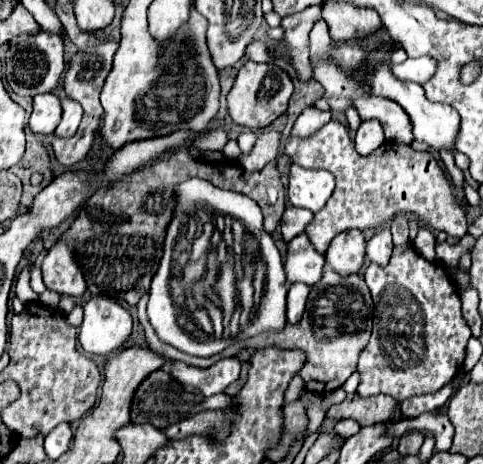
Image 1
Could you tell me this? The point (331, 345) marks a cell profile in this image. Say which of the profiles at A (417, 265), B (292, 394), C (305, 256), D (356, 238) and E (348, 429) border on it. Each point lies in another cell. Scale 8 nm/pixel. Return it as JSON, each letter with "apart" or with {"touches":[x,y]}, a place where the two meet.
{"A":{"touches":[372,320]},"B":{"touches":[303,382]},"C":{"touches":[319,278]},"D":{"touches":[340,273]},"E":"apart"}

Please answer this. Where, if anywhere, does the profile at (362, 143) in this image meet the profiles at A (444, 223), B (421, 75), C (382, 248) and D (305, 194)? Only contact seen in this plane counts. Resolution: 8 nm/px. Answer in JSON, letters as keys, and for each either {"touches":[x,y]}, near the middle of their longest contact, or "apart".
{"A":{"touches":[365,155]},"B":"apart","C":"apart","D":"apart"}

